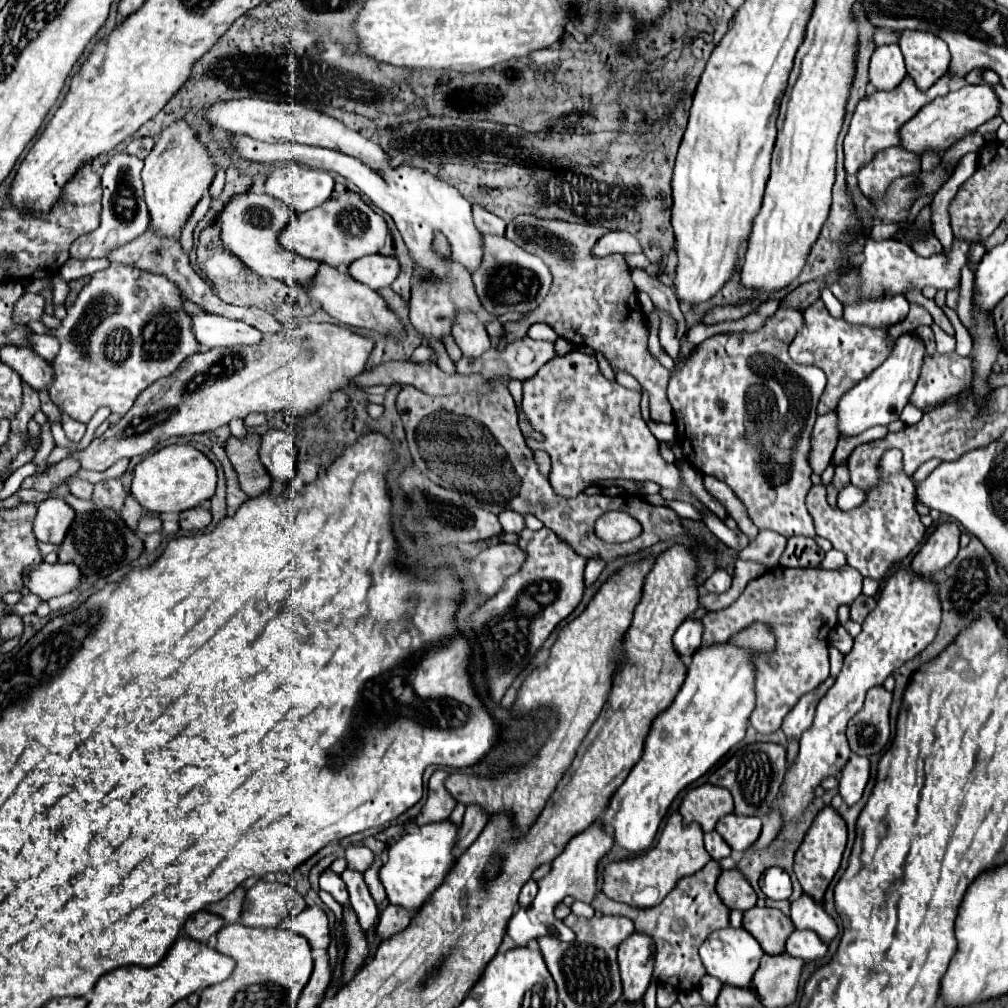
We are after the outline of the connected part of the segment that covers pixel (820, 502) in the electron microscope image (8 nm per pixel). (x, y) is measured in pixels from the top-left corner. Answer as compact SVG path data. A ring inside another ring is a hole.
M898 448L886 450L878 462L880 484L866 490L864 504L852 510L832 508L826 502L826 488L822 484L814 484L808 492L806 506L814 520L816 534L830 540L832 546L846 554L846 560L852 568L856 568L862 576L882 580L904 556L910 554L914 546L918 546L924 538L924 524L916 512L916 490L910 476L902 470L902 452Z

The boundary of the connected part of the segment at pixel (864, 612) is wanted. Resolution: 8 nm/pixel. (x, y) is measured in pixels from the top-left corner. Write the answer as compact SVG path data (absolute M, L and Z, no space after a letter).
M860 594L860 596L852 602L852 606L850 606L850 608L852 608L852 610L850 610L850 618L852 618L854 622L862 624L864 618L874 610L874 606L876 606L876 600L874 600L874 598Z

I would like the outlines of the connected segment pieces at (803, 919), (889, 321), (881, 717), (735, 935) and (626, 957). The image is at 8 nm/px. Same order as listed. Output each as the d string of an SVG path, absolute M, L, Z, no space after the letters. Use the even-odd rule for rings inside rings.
M802 894L798 900L792 902L792 914L790 914L796 930L814 930L824 944L830 944L834 936L838 934L838 926L832 916L826 914L826 910L814 902L808 894Z
M886 296L874 302L862 302L860 306L846 306L844 320L850 324L886 328L902 322L908 316L908 302L904 296Z
M874 686L872 690L868 690L862 710L848 722L848 728L846 728L846 738L854 754L872 756L872 754L878 754L886 746L890 738L890 718L888 718L890 704L892 704L892 694L884 686Z
M722 928L722 930L716 930L712 932L704 944L700 946L700 958L702 958L702 964L706 968L706 972L714 978L718 978L722 984L730 984L730 986L740 986L740 988L748 988L752 978L754 978L754 972L758 970L760 966L760 958L762 958L762 948L760 944L756 942L756 938L746 932L744 928Z
M634 932L618 946L618 964L624 986L624 1000L636 1002L644 996L654 966L654 942L650 936Z

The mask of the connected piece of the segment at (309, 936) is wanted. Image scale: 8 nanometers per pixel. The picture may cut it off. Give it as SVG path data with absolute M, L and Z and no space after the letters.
M310 906L298 916L284 922L288 930L294 934L304 936L312 948L328 948L330 946L330 928L328 928L328 916L322 908Z

